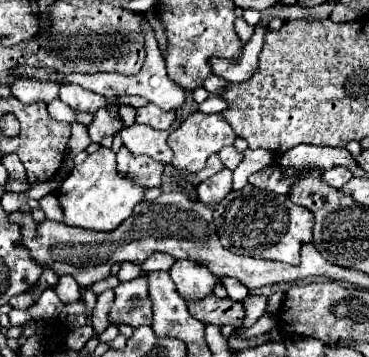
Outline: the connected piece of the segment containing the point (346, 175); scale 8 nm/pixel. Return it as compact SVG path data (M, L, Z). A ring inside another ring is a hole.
M332 167L332 169L328 169L320 179L322 179L326 185L330 185L330 187L340 189L346 181L352 179L352 173L350 173L346 167Z

